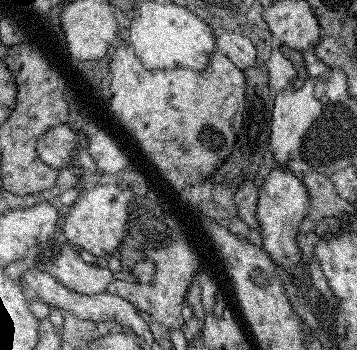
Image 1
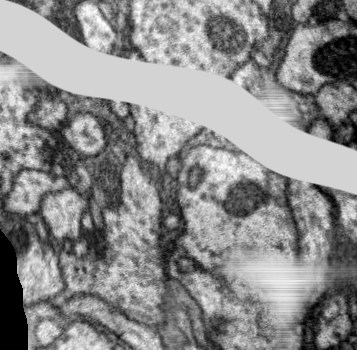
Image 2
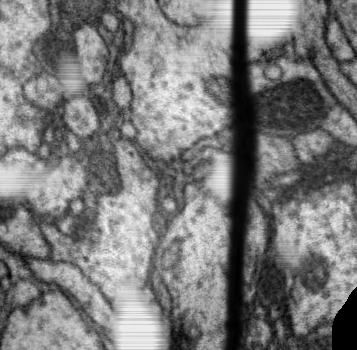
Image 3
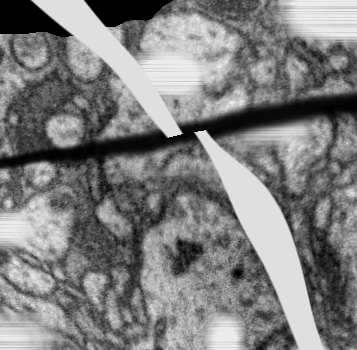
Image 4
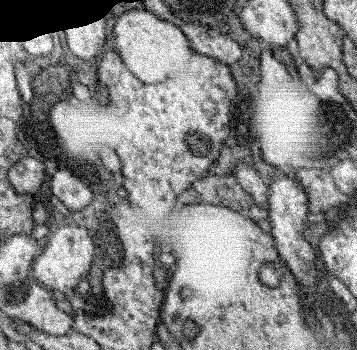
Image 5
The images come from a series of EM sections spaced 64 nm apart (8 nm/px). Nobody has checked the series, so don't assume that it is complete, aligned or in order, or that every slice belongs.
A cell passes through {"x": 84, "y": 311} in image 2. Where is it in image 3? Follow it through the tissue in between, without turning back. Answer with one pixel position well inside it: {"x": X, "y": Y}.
{"x": 64, "y": 274}

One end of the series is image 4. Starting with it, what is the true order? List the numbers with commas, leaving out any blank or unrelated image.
4, 1, 5, 3, 2

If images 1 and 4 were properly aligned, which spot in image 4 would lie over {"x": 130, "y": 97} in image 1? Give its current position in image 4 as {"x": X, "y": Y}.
{"x": 126, "y": 110}

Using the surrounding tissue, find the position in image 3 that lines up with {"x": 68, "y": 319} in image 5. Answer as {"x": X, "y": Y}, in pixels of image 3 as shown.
{"x": 56, "y": 243}

